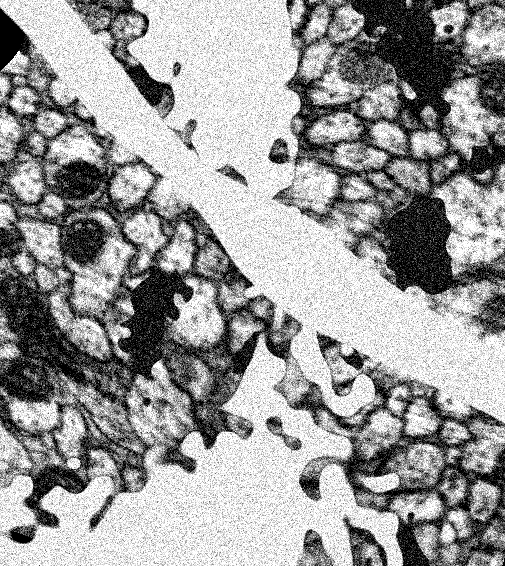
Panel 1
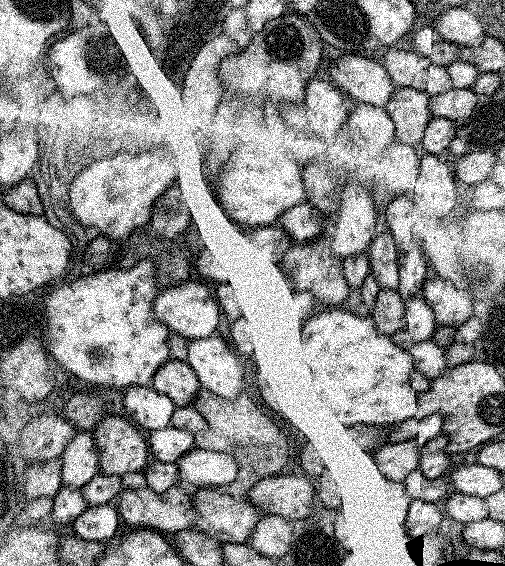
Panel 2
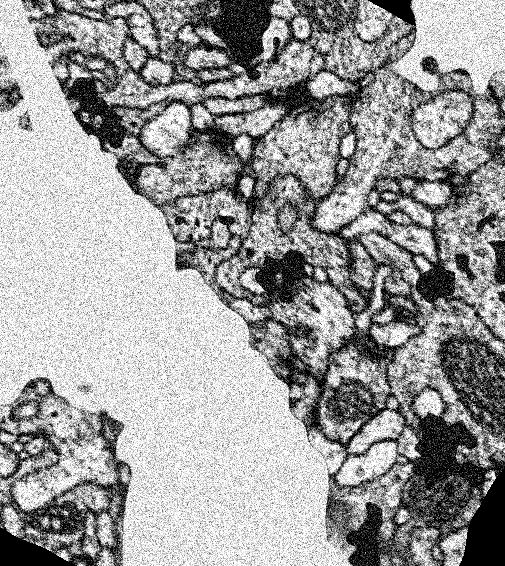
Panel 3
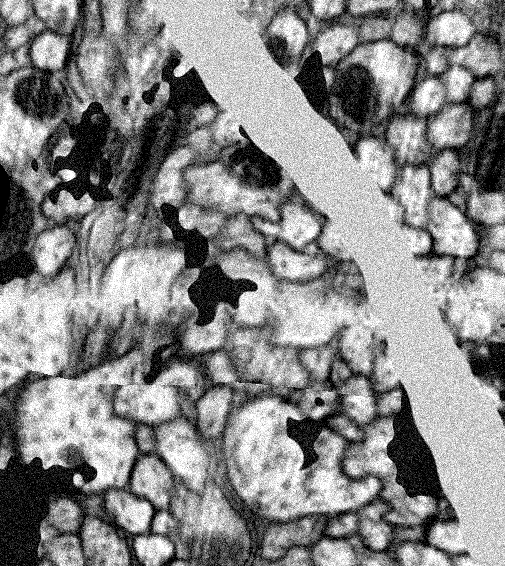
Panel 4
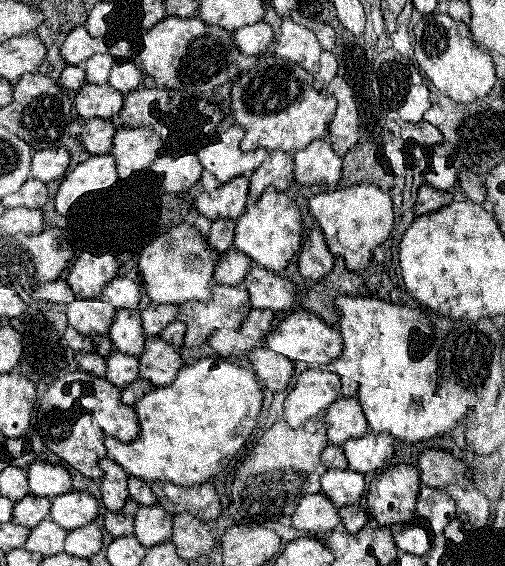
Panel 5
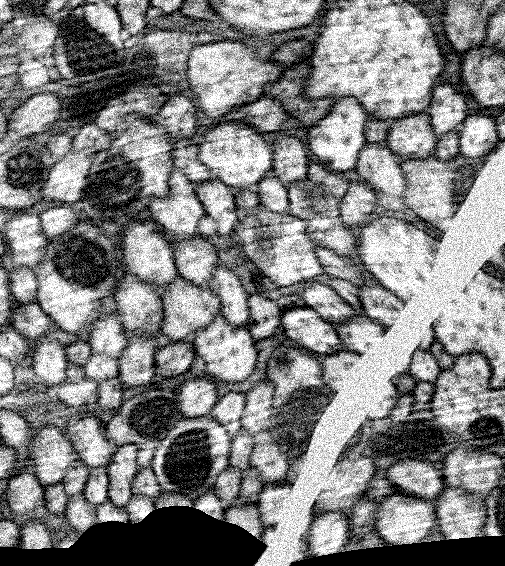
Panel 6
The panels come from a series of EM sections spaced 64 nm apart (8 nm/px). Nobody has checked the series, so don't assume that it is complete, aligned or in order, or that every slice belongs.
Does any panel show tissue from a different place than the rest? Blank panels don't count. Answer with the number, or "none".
3

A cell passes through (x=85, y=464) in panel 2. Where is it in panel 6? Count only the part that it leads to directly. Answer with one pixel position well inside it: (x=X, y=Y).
(x=504, y=26)

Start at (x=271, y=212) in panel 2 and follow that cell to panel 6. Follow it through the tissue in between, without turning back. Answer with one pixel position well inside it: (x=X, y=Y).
(x=234, y=151)

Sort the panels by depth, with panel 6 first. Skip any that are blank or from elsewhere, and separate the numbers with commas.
6, 5, 4, 1, 2

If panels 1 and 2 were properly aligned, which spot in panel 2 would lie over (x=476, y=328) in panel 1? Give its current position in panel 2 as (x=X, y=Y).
(x=222, y=443)

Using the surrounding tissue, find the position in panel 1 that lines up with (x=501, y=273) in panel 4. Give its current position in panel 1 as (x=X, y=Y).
(x=319, y=79)

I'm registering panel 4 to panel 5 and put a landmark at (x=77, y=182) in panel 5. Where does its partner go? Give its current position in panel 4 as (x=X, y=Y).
(x=456, y=226)

